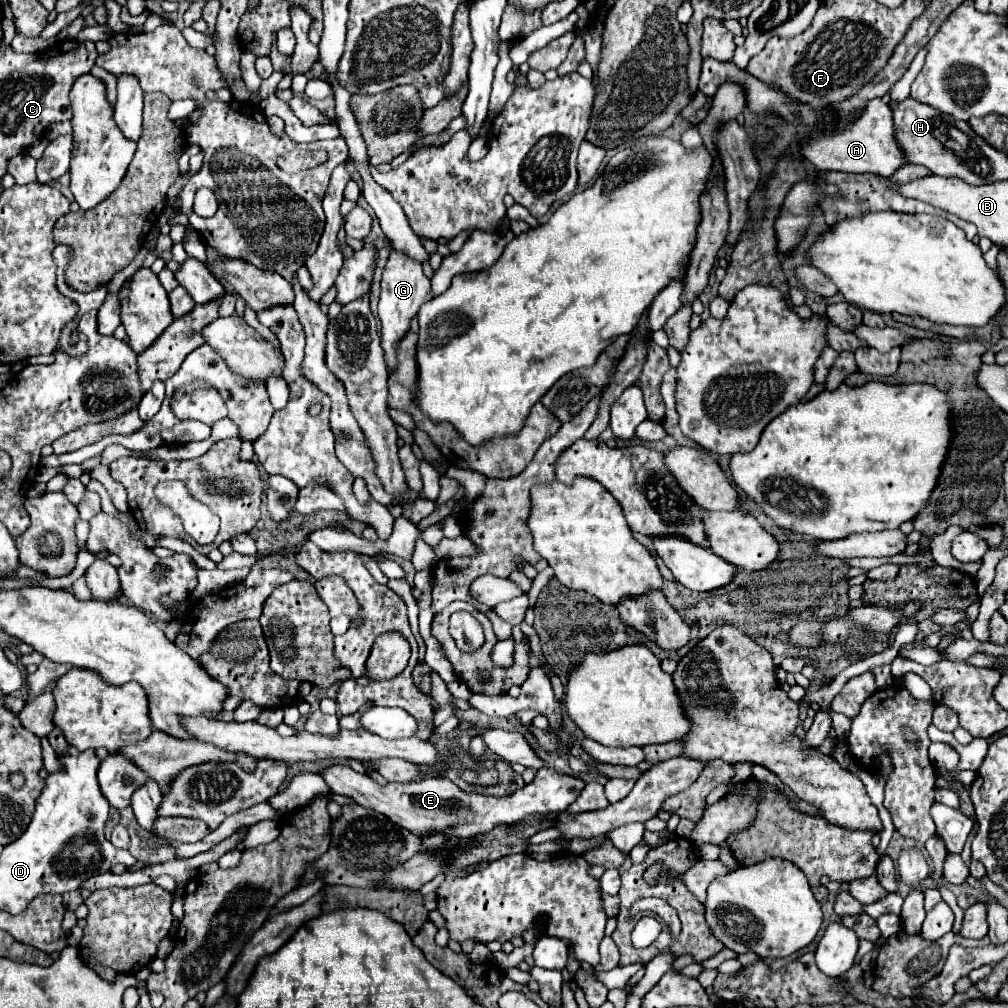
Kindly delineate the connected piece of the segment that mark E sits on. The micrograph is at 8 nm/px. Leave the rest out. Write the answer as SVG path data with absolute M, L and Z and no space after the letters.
M331 766L321 776L329 784L331 792L347 796L359 806L367 806L375 812L385 814L389 820L401 824L413 834L443 834L447 838L471 838L475 834L487 834L499 824L515 824L529 814L565 812L585 786L583 780L569 774L559 774L551 768L541 768L531 784L505 798L489 798L475 792L463 792L445 778L423 778L407 784L379 786L367 774L357 774L347 766Z

